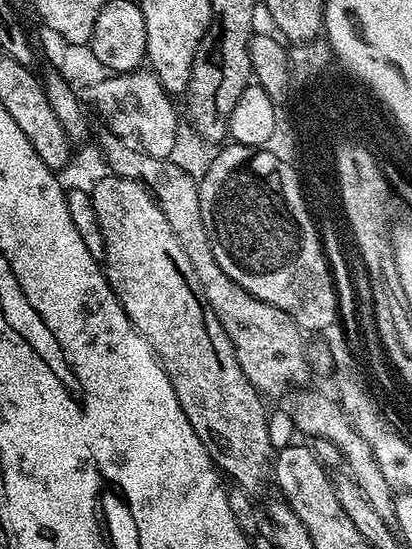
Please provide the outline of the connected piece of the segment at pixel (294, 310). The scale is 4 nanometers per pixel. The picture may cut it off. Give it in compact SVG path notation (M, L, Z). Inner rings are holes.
M230 142L228 146L229 147L222 146L220 148L222 151L219 153L217 151L216 154L212 156L212 162L209 168L205 175L199 179L203 225L207 225L207 237L211 241L211 249L215 253L215 261L219 261L219 269L223 269L223 273L227 273L227 277L231 277L231 281L235 281L243 290L254 295L259 301L263 301L275 309L283 309L283 313L290 315L291 318L297 322L297 326L301 328L302 332L328 332L331 323L337 319L338 289L334 283L330 263L325 259L325 249L321 241L318 225L315 222L314 216L311 214L311 207L307 202L307 195L303 190L302 180L292 167L289 167L278 159L278 157L273 156L269 150L248 147L242 143L234 142Z

